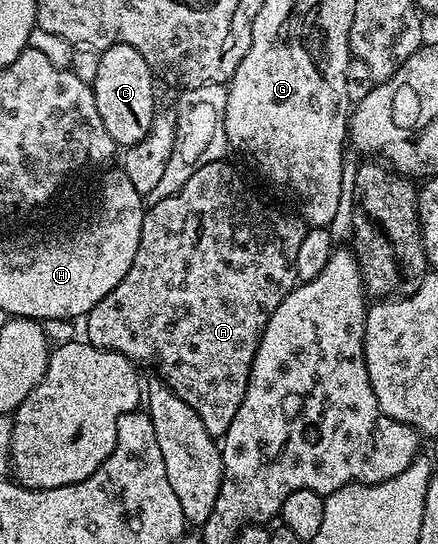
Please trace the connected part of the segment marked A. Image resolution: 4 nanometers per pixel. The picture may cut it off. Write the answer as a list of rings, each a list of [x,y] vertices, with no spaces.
[[[217,161],[202,165],[202,169],[193,171],[185,179],[184,184],[170,197],[162,201],[151,204],[144,212],[142,221],[142,237],[138,237],[138,253],[134,253],[134,262],[130,264],[130,269],[126,269],[126,277],[94,305],[94,309],[86,316],[88,322],[87,342],[96,347],[101,347],[107,351],[116,351],[119,355],[126,356],[127,359],[135,361],[137,364],[148,363],[151,359],[156,359],[156,367],[159,378],[163,379],[172,392],[198,417],[202,417],[202,425],[206,425],[206,433],[213,437],[223,437],[226,429],[230,429],[230,421],[234,421],[234,413],[238,413],[238,405],[242,405],[242,397],[246,393],[246,385],[250,377],[252,362],[256,356],[256,350],[260,344],[262,333],[278,305],[282,305],[284,298],[292,292],[298,280],[296,278],[296,262],[298,261],[298,245],[302,245],[302,237],[306,237],[309,228],[299,214],[287,215],[284,211],[279,211],[276,207],[267,207],[260,203],[256,195],[248,192],[248,187],[244,184],[244,179],[228,163]]]

